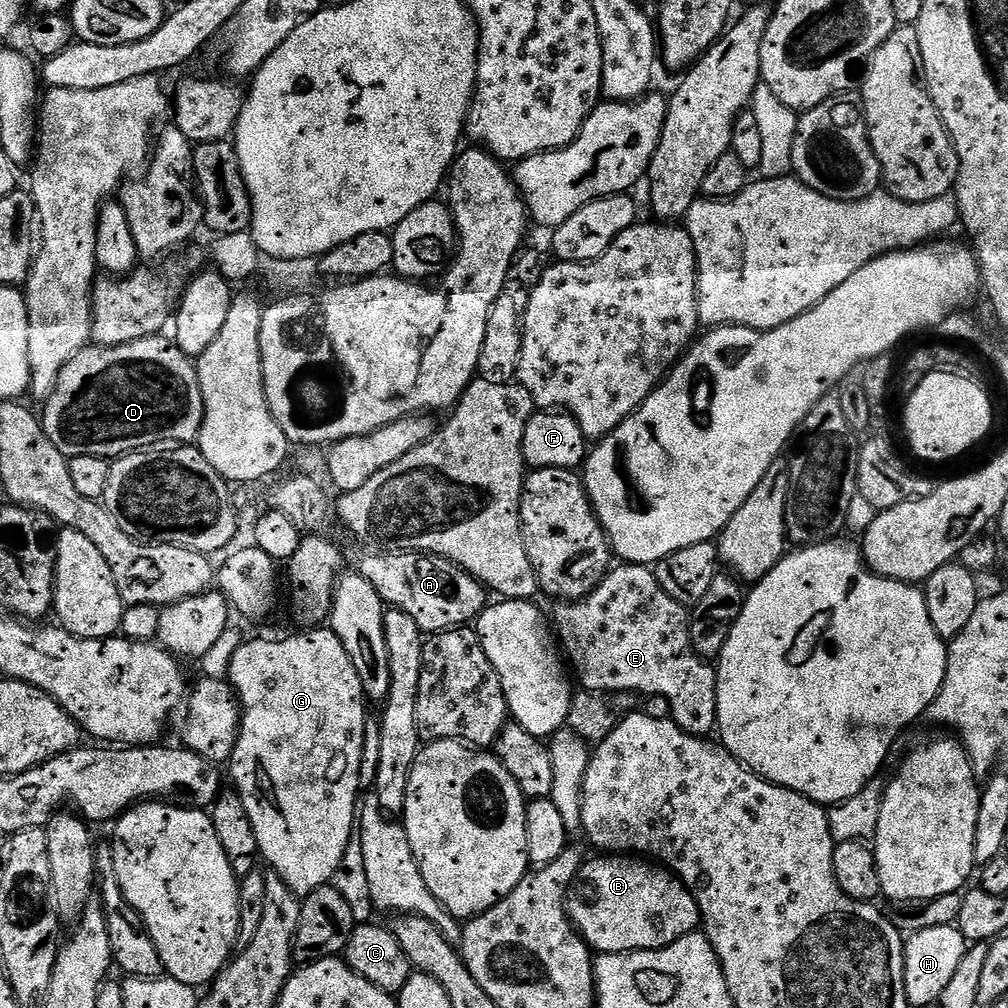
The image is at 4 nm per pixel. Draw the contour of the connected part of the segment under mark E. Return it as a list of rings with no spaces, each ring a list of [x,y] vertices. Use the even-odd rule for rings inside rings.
[[[624,562],[619,566],[588,596],[561,603],[556,612],[554,632],[578,684],[580,679],[579,687],[590,692],[634,692],[644,698],[661,696],[670,702],[671,719],[683,732],[711,737],[718,718],[716,670],[694,650],[689,609],[662,590],[649,565]]]

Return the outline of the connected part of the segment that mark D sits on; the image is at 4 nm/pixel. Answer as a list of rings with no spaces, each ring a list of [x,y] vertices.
[[[164,334],[147,336],[146,338],[138,338],[134,342],[119,344],[113,348],[89,346],[84,348],[74,358],[70,358],[70,360],[62,366],[54,390],[50,394],[50,398],[43,401],[42,404],[42,408],[44,408],[44,412],[42,411],[44,433],[46,434],[46,438],[50,438],[50,442],[54,442],[54,446],[58,446],[58,450],[61,454],[67,457],[102,456],[105,458],[115,458],[123,456],[126,452],[148,450],[153,446],[163,445],[165,442],[171,442],[176,446],[192,446],[199,441],[202,422],[204,421],[204,399],[202,398],[200,383],[198,382],[196,366],[193,357],[183,352],[183,350],[176,345],[175,339],[168,337],[167,340],[166,337],[167,335]]]

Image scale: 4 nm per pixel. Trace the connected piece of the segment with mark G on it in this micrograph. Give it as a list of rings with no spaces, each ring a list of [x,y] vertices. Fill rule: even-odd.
[[[317,626],[311,630],[297,631],[297,636],[288,636],[285,640],[252,640],[249,644],[244,644],[232,656],[232,661],[228,664],[227,679],[230,681],[233,688],[236,689],[236,697],[240,700],[240,737],[234,746],[234,754],[230,761],[230,769],[232,768],[232,780],[234,783],[234,791],[242,798],[242,806],[246,806],[246,814],[250,818],[250,826],[254,826],[254,838],[258,838],[258,846],[260,847],[259,855],[268,864],[272,864],[271,871],[275,875],[280,876],[286,886],[290,886],[290,890],[294,895],[301,898],[309,896],[314,890],[325,887],[333,879],[335,872],[338,870],[339,863],[342,862],[343,855],[346,854],[346,848],[351,840],[351,828],[355,825],[355,802],[361,795],[359,786],[359,767],[362,765],[363,740],[364,740],[364,721],[366,712],[364,712],[364,704],[366,705],[366,697],[362,690],[362,678],[358,678],[358,670],[354,670],[354,662],[350,662],[350,654],[346,654],[346,646],[342,646],[339,638],[333,634],[327,627]]]

